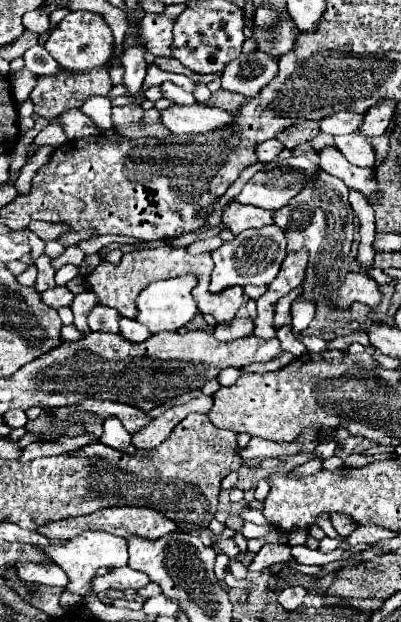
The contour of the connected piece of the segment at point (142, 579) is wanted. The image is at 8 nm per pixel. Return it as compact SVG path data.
M121 566L121 568L115 568L113 572L109 572L101 578L95 576L93 582L91 582L91 590L93 592L105 592L109 588L141 590L147 582L149 582L149 576L145 572L137 572L137 570L131 570L129 566Z

